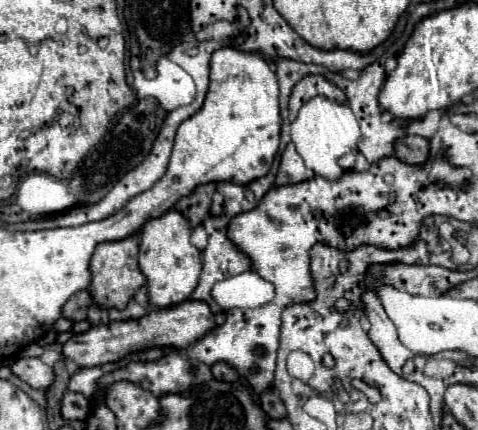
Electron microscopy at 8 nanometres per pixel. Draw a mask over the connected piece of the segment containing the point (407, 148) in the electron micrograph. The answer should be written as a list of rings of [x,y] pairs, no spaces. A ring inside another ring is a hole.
[[[407,136],[403,140],[397,140],[395,156],[405,164],[421,166],[429,160],[429,140],[421,136]]]

